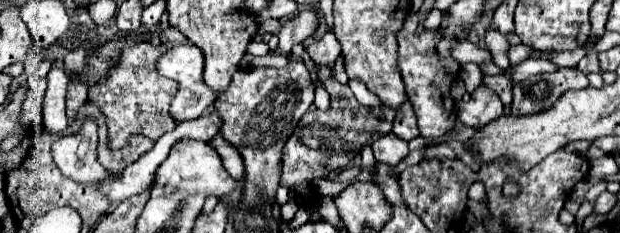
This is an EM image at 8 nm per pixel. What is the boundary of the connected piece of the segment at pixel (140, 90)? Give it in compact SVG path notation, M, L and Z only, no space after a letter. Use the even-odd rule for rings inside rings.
M135 45L123 51L119 65L115 65L109 73L109 79L101 85L95 85L89 89L89 103L99 107L105 115L107 129L109 129L109 149L121 149L127 145L131 135L145 135L153 141L157 141L163 133L175 129L177 121L171 117L171 97L175 97L175 81L159 75L155 69L155 61L167 53L167 45Z

